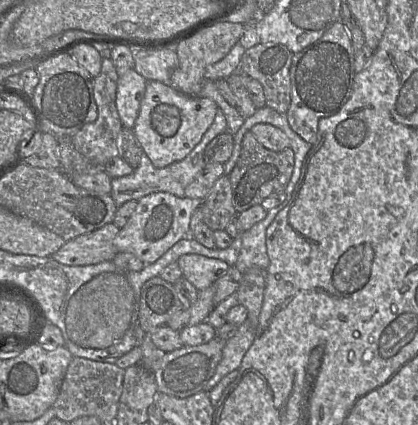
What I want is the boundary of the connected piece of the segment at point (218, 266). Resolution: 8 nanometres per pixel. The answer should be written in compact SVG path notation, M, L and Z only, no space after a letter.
M199 254L182 255L177 263L182 270L183 277L199 291L212 286L230 267L220 259Z

